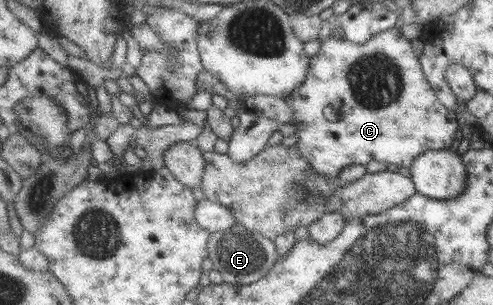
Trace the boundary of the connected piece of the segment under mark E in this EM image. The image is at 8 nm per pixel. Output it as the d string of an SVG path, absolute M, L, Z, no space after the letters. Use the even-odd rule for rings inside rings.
M234 224L230 229L212 233L208 240L209 258L213 267L222 273L226 283L248 285L264 277L278 261L274 241L256 231L248 231L243 225Z

